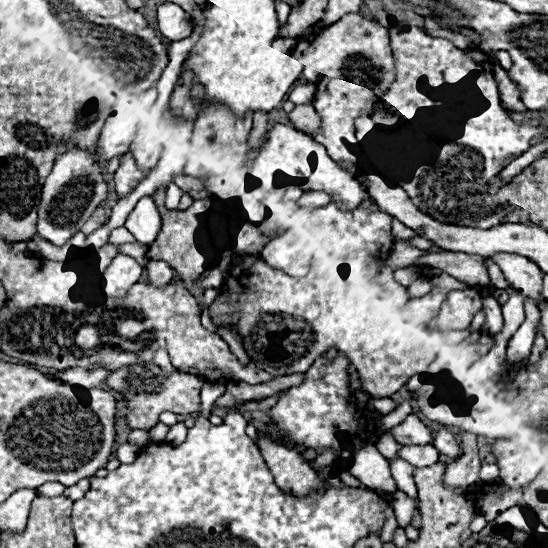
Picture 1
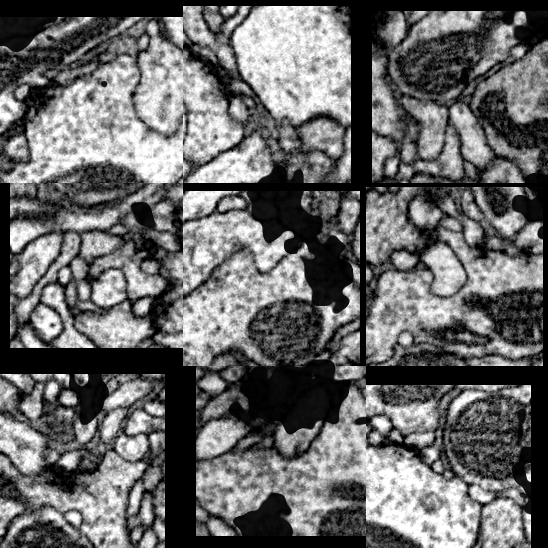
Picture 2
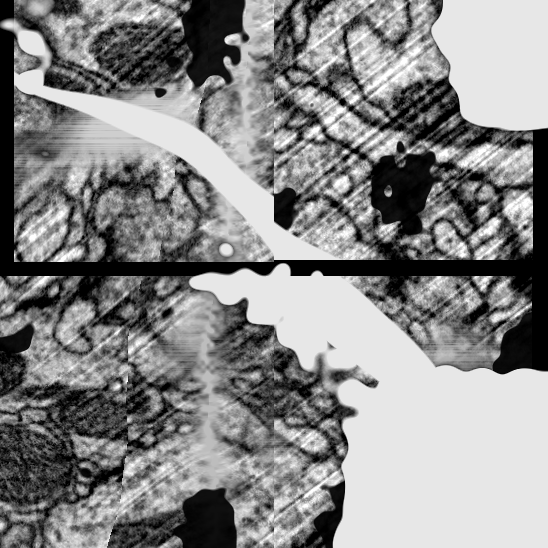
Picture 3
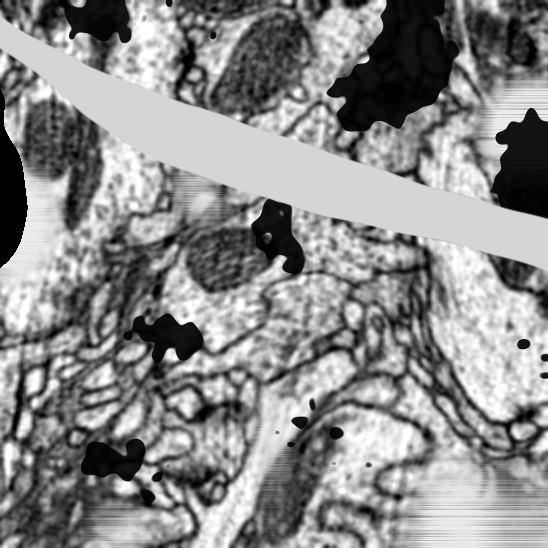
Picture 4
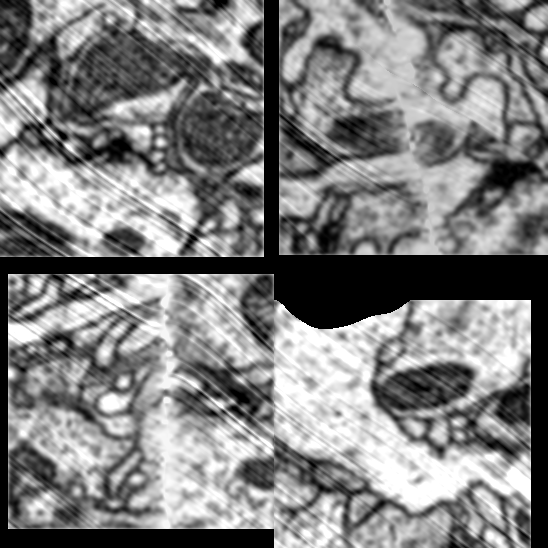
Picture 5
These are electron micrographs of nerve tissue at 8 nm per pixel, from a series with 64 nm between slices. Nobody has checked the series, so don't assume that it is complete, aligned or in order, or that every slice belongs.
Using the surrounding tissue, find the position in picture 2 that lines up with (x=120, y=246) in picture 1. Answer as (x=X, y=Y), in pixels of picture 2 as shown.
(x=446, y=233)

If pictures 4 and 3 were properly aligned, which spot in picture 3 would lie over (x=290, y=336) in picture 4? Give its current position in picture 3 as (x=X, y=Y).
(x=331, y=175)

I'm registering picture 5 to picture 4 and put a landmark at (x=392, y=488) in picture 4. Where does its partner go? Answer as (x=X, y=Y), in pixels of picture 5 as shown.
(x=442, y=93)

